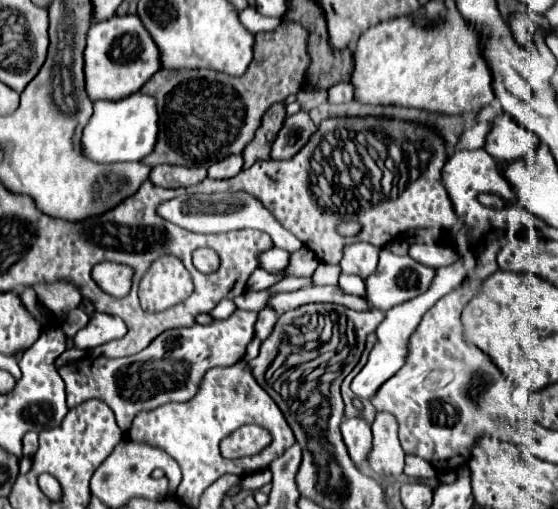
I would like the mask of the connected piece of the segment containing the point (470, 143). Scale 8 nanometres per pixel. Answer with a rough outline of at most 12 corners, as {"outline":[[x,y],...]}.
{"outline":[[491,118],[463,132],[459,148],[483,148]]}

